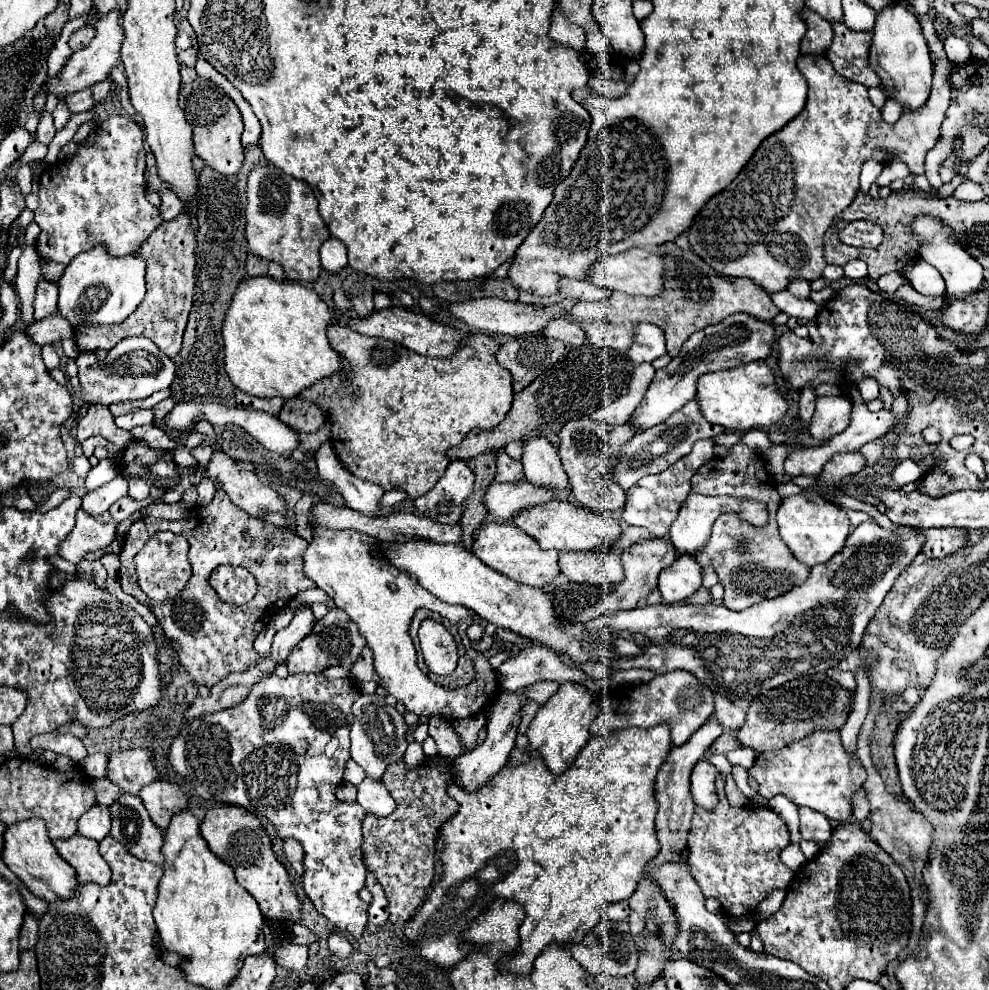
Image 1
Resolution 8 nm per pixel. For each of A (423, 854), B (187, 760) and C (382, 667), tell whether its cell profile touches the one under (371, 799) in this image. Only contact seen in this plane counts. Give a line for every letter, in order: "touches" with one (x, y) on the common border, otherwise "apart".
A: touches (389, 795)
B: touches (361, 806)
C: apart

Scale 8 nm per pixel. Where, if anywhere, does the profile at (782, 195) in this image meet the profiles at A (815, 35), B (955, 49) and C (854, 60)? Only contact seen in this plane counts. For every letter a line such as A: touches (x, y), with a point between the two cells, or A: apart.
A: touches (812, 54)
B: touches (945, 52)
C: touches (842, 75)

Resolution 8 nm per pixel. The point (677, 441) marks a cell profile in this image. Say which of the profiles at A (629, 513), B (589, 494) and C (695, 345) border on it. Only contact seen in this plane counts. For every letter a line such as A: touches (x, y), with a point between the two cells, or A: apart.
A: touches (670, 465)
B: touches (618, 463)
C: touches (666, 417)

